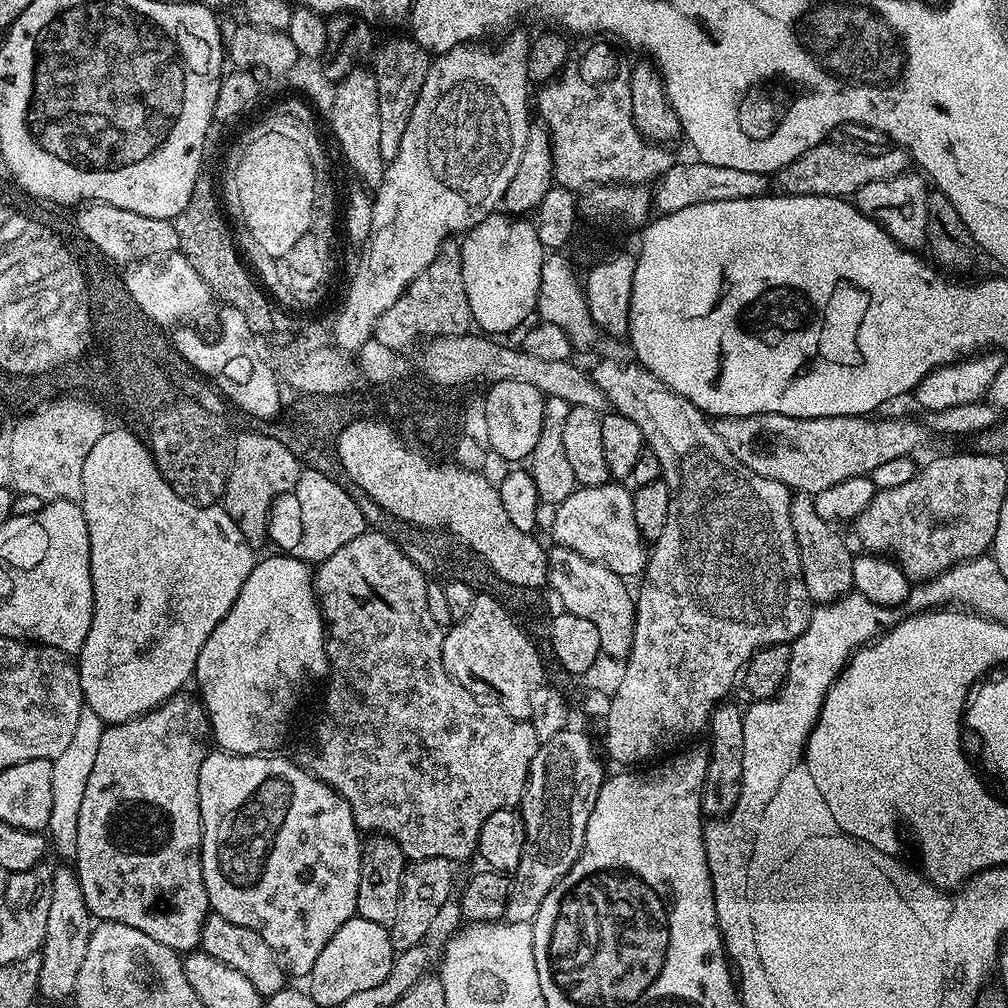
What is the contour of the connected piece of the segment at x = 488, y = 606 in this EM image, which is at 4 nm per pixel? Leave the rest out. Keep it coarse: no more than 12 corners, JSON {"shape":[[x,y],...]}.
{"shape":[[480,594],[445,631],[448,675],[528,720],[542,652]]}

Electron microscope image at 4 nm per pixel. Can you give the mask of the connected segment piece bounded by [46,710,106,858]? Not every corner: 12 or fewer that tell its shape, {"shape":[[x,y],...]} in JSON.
{"shape":[[81,710],[74,738],[52,761],[46,832],[76,855],[78,813],[105,727]]}

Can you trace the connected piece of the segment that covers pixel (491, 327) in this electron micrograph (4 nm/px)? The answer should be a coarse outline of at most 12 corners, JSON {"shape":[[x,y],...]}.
{"shape":[[493,214],[459,241],[481,333],[537,311],[535,223]]}

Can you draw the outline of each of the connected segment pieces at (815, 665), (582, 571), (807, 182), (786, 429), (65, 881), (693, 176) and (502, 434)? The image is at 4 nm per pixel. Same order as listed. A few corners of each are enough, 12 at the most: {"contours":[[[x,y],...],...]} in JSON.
{"contours":[[[855,590],[811,613],[780,691],[744,712],[742,781],[807,749],[852,653],[897,623]],[[556,546],[548,584],[563,611],[594,622],[601,653],[623,661],[636,602],[625,577]],[[825,142],[775,173],[790,196],[855,197],[909,171],[896,146],[876,156]],[[721,416],[742,466],[817,494],[915,457],[930,432],[868,416]],[[71,867],[52,873],[39,995],[75,997],[94,927]],[[673,163],[655,185],[665,214],[769,191],[765,173]],[[513,380],[484,396],[487,447],[527,461],[546,399]]]}

